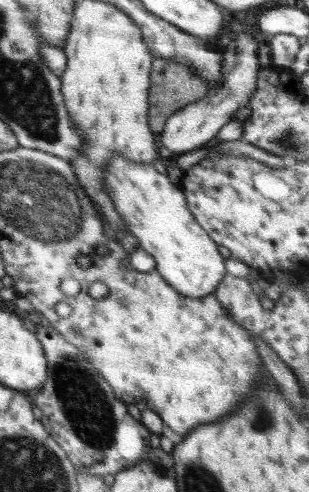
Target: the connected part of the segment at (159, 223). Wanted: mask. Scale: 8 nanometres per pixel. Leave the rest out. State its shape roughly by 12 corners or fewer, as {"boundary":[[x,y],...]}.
{"boundary":[[114,154],[105,190],[155,270],[202,298],[227,274],[184,191]]}

